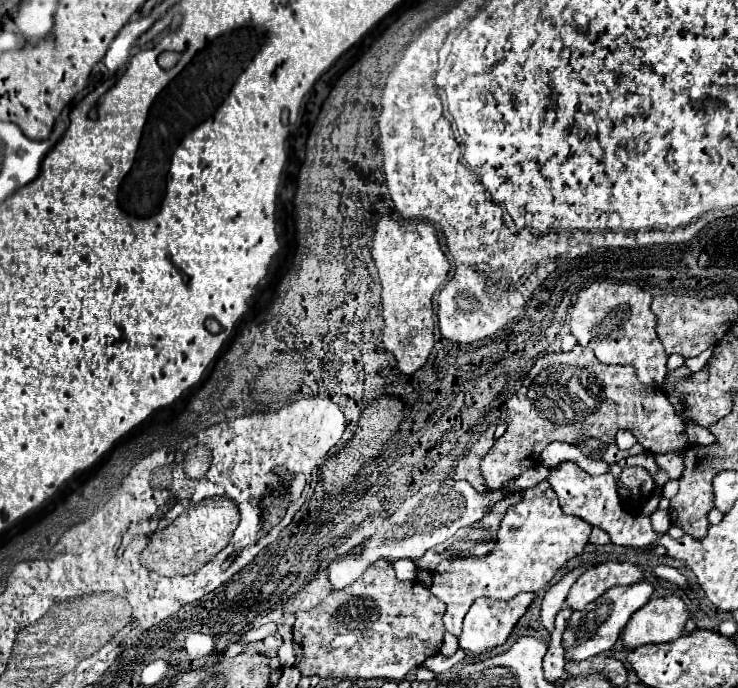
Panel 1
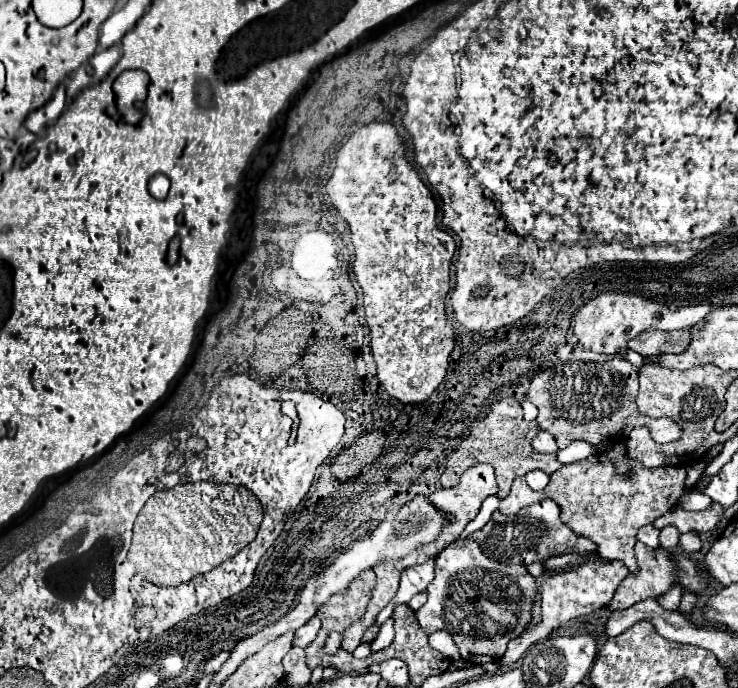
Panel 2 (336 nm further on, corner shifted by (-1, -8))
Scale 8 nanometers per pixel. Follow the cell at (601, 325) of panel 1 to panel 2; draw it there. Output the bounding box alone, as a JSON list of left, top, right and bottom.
[560,292,710,354]

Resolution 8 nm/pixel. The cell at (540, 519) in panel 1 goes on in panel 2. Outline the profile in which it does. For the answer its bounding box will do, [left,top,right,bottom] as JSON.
[416,540,538,664]

